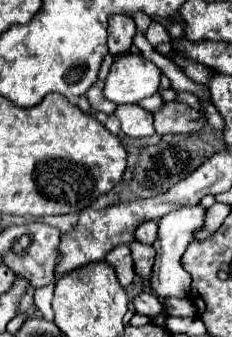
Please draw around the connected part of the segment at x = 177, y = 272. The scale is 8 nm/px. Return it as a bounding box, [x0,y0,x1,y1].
[152,203,206,299]

